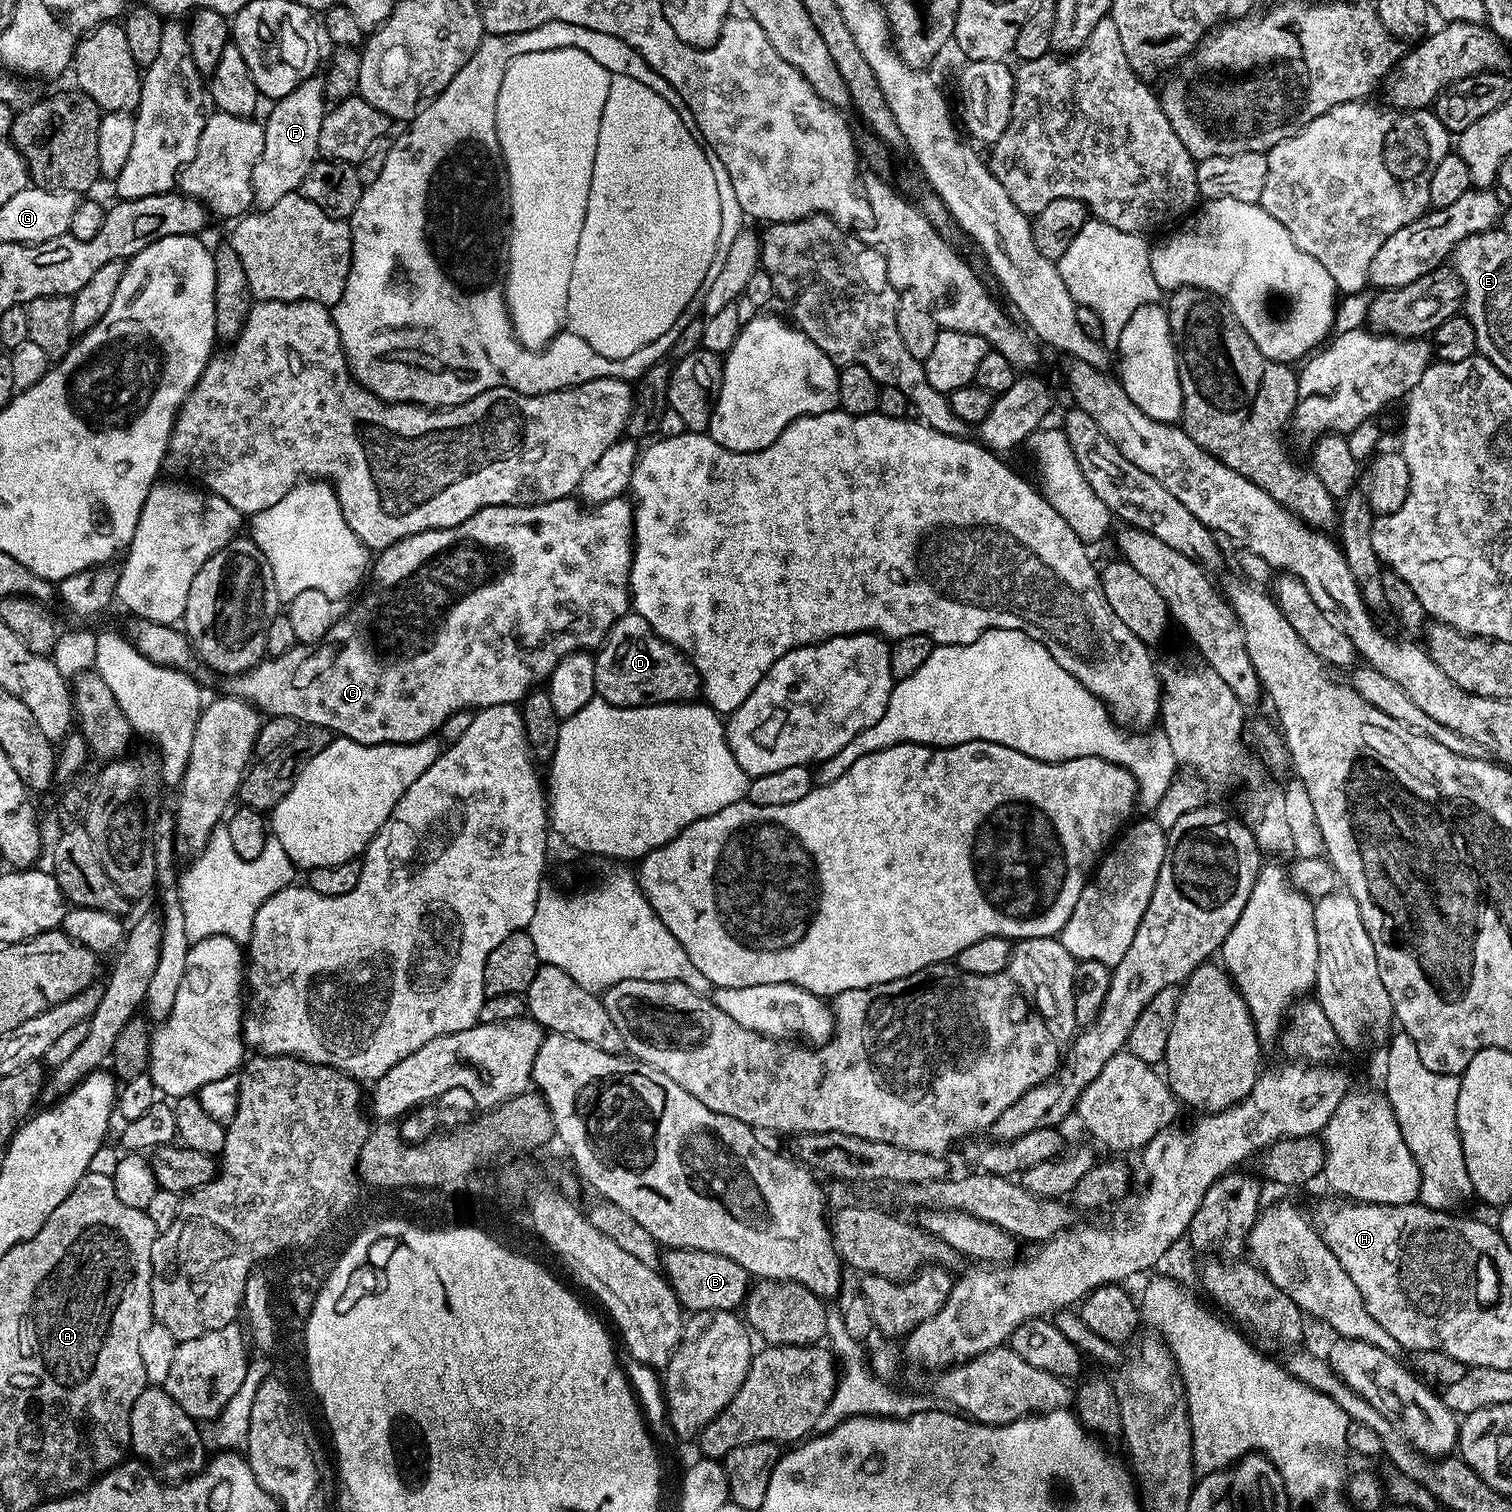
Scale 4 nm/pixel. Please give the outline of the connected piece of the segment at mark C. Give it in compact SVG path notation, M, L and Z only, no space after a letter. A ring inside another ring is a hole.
M616 496L613 500L607 500L595 506L581 506L575 499L565 498L563 500L555 500L554 502L546 502L545 504L503 504L502 506L486 506L480 508L474 514L470 514L470 518L466 518L466 522L458 522L458 526L450 526L449 528L435 528L434 530L426 530L419 532L413 536L402 538L396 544L391 544L389 548L383 549L379 553L380 556L375 557L374 563L370 568L370 580L372 576L372 589L361 598L360 604L356 604L348 613L341 615L337 619L336 624L328 632L328 639L321 640L315 646L297 646L286 650L286 654L281 656L268 656L255 664L250 670L239 672L236 676L227 677L223 681L223 691L229 696L236 696L239 700L245 700L247 704L252 705L261 713L268 716L285 716L286 718L294 718L299 720L301 725L311 726L317 724L328 729L329 732L337 737L345 740L353 740L359 744L417 744L419 740L427 740L433 734L439 733L442 722L446 722L446 718L450 718L456 712L466 712L469 710L479 710L489 708L490 706L502 706L503 704L519 705L529 692L533 691L537 686L543 685L548 677L552 675L554 666L558 666L558 662L562 662L562 658L566 658L572 652L587 652L589 650L599 649L607 638L608 632L614 626L614 622L618 622L618 618L622 618L630 611L630 589L628 579L632 573L632 514L634 504L631 499L624 496Z

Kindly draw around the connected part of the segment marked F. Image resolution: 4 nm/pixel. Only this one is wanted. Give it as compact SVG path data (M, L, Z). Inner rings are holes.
M319 75L311 76L290 94L275 101L263 121L264 145L260 160L254 162L252 175L252 203L263 210L297 191L306 178L310 166L318 159L318 130L322 130L322 118L326 111L325 81Z

